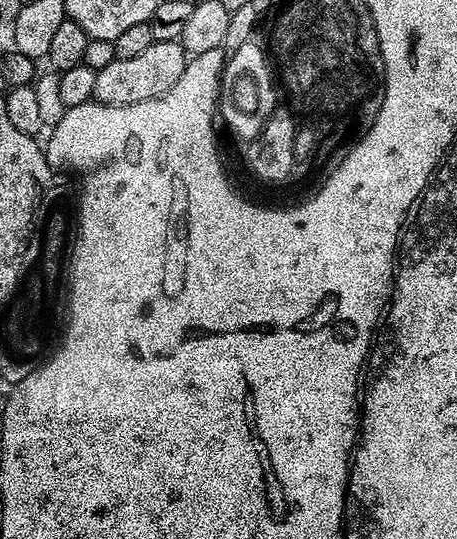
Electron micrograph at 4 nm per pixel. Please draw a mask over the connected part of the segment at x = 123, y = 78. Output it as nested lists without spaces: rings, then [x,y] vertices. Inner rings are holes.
[[[164,41],[153,43],[139,53],[137,57],[115,59],[112,65],[104,65],[104,69],[94,72],[94,99],[107,103],[110,107],[132,105],[140,101],[148,101],[163,95],[176,81],[180,81],[180,73],[184,73],[188,56],[181,42]]]

